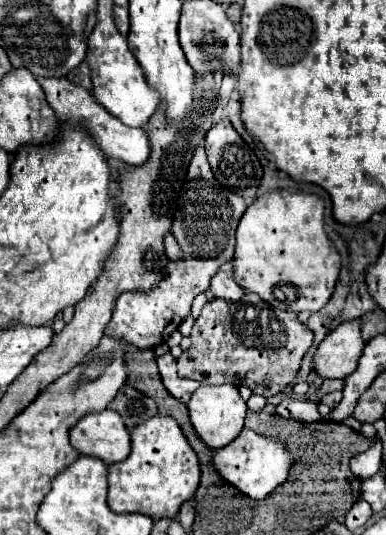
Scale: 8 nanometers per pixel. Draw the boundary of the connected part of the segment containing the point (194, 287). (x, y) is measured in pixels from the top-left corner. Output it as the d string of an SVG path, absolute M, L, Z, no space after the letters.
M197 146L193 150L193 158L187 170L179 208L173 222L173 236L183 248L183 260L177 264L169 262L169 276L153 292L123 292L123 296L119 296L115 304L113 318L107 324L105 334L125 338L139 348L153 348L171 336L171 332L175 332L179 324L191 314L193 298L199 292L205 292L221 264L233 258L235 230L245 210L247 202L241 196L217 184L203 146Z

